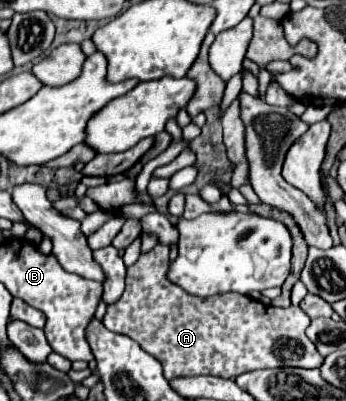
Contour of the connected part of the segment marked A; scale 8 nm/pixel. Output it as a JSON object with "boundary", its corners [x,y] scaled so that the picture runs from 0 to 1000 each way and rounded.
{"boundary":[[[457,608],[445,623],[434,623],[428,633],[410,633],[399,643],[399,653],[387,663],[370,668],[370,683],[364,683],[364,723],[353,733],[353,743],[341,748],[341,758],[329,763],[312,763],[306,773],[306,788],[301,788],[301,813],[318,823],[318,828],[341,828],[341,833],[358,833],[370,843],[382,843],[387,853],[405,858],[410,873],[422,873],[428,883],[439,883],[474,918],[474,943],[480,948],[497,948],[497,943],[526,943],[526,938],[578,938],[578,933],[607,933],[607,938],[636,938],[636,943],[682,943],[694,938],[699,928],[723,928],[723,923],[746,923],[746,918],[809,918],[809,913],[855,913],[855,918],[925,918],[936,893],[919,883],[913,863],[902,858],[902,848],[884,838],[884,818],[896,813],[896,793],[861,768],[861,763],[838,763],[838,768],[798,768],[798,763],[763,763],[757,753],[746,748],[728,748],[723,738],[705,738],[705,733],[682,733],[682,728],[653,728],[653,733],[618,733],[618,738],[601,738],[601,743],[572,743],[572,738],[555,738],[543,733],[538,723],[526,723],[520,713],[497,708],[480,683],[486,683],[486,663],[491,663],[491,648],[486,648],[486,628],[491,618],[474,613],[474,608]]]}

